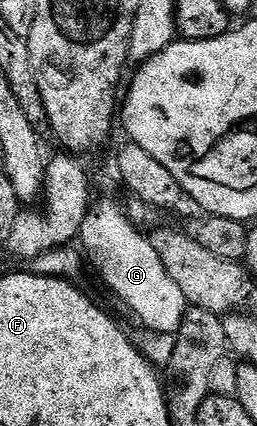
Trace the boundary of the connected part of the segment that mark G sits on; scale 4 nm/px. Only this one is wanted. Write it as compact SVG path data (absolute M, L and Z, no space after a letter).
M96 198L87 209L87 216L81 225L77 239L78 242L83 242L82 250L85 252L90 266L91 263L95 266L96 273L107 282L108 289L144 323L142 326L146 330L178 332L180 324L183 323L183 317L189 310L185 293L181 293L181 289L177 289L173 277L169 277L169 273L161 265L161 259L157 257L150 238L132 223L122 206L118 207L111 199Z

